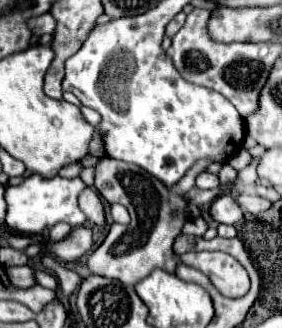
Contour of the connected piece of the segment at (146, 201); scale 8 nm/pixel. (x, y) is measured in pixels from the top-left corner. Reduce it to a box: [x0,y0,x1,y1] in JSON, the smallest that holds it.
[86,157,208,285]

